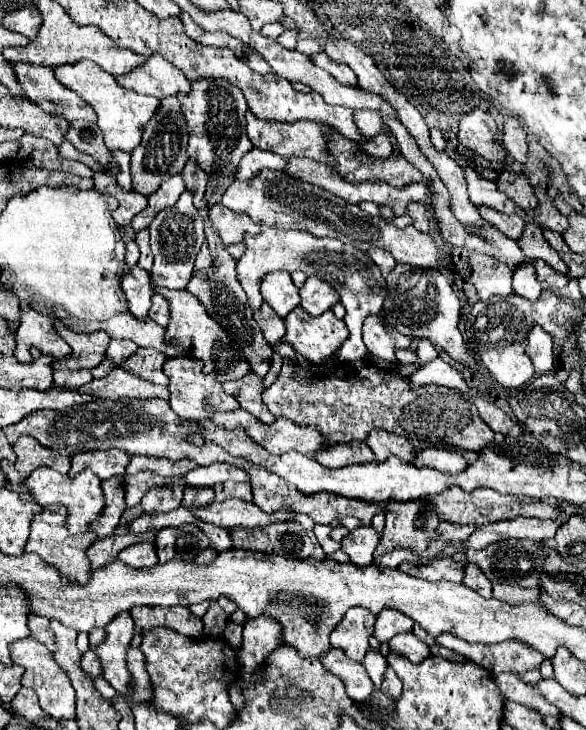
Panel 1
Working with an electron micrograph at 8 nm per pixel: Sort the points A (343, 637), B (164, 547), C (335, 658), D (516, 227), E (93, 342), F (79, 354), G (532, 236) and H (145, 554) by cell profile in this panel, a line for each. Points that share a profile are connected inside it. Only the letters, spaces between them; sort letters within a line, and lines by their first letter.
A
B
C
D
E F
G
H

